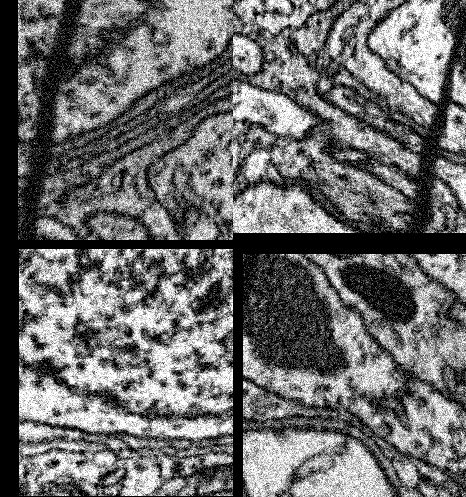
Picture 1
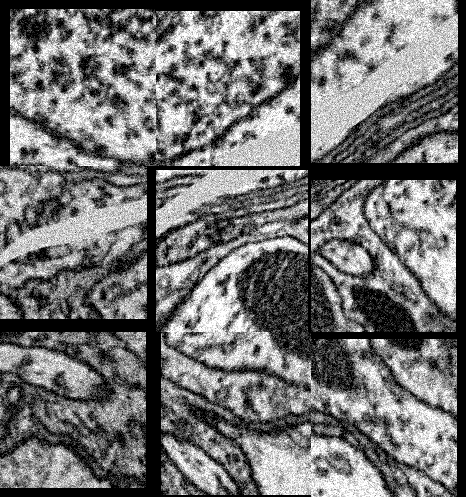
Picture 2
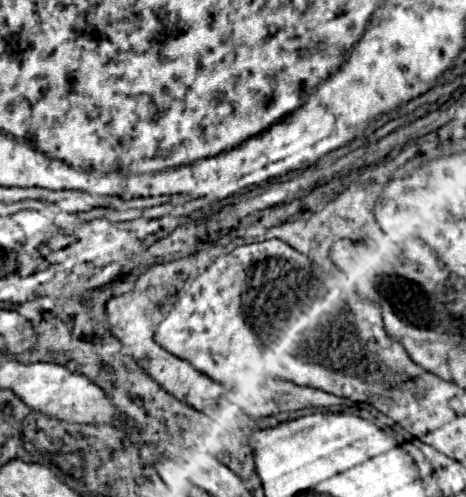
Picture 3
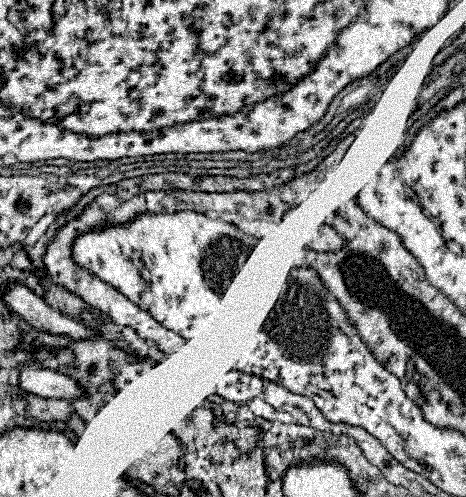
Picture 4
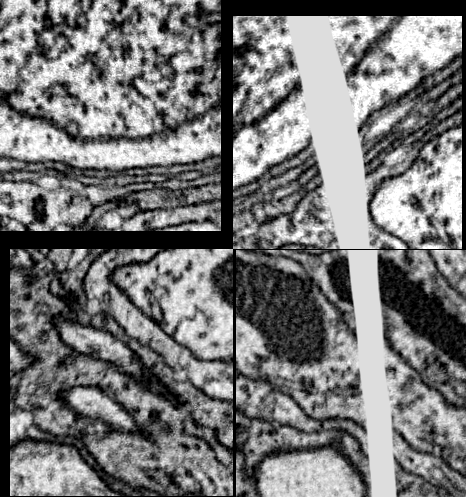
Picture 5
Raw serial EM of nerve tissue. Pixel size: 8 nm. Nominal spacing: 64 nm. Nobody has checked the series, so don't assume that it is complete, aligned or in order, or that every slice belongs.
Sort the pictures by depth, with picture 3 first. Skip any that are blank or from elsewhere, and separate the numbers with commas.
3, 2, 1, 5, 4

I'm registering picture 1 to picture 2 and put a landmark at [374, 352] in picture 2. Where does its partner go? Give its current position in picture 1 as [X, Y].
[373, 334]

